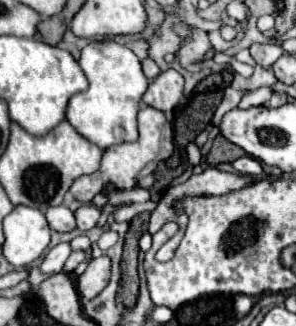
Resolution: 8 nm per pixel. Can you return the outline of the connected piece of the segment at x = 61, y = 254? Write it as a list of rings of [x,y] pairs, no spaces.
[[[56,244],[44,258],[44,262],[40,264],[40,272],[42,274],[54,274],[62,270],[62,264],[68,260],[70,254],[70,244]]]

